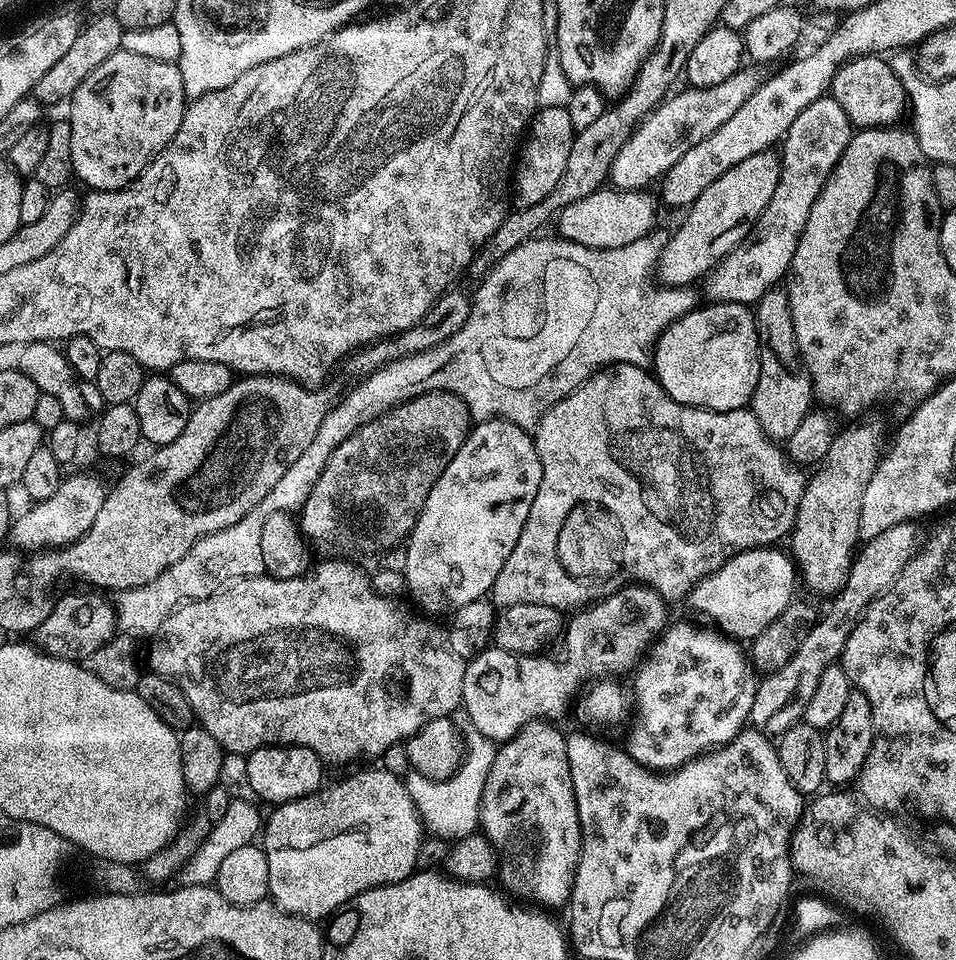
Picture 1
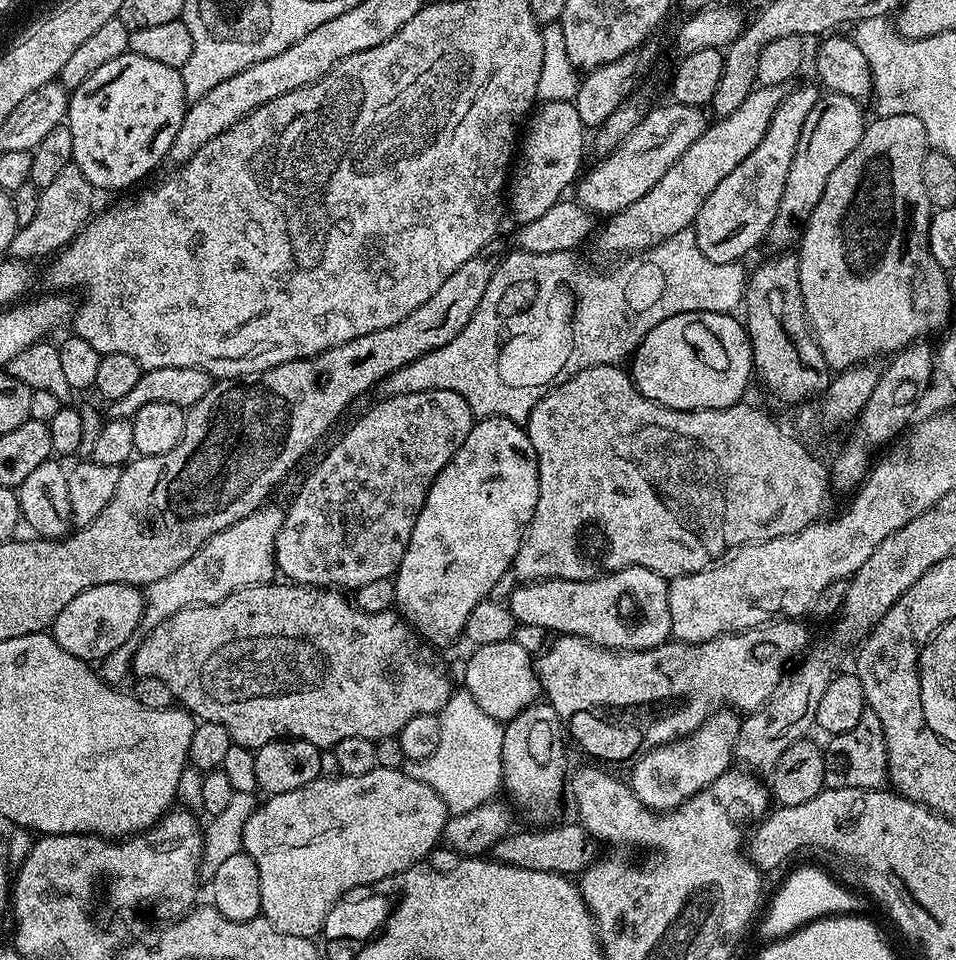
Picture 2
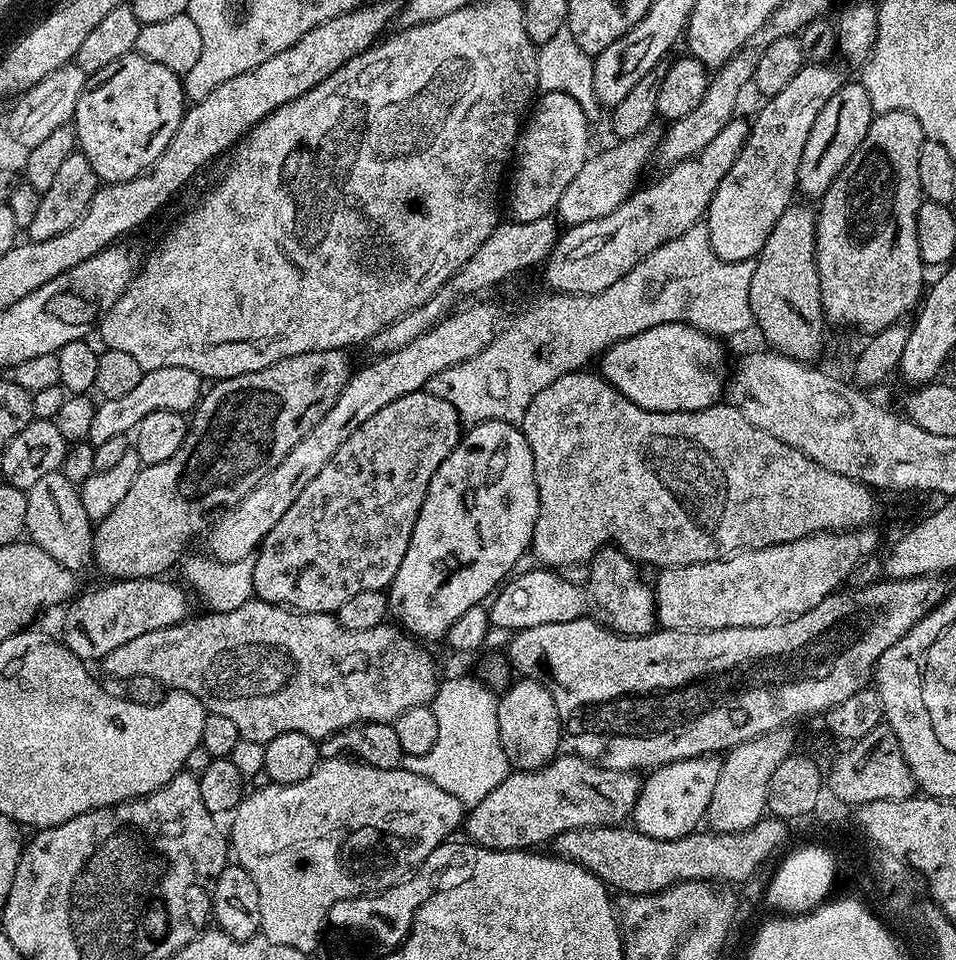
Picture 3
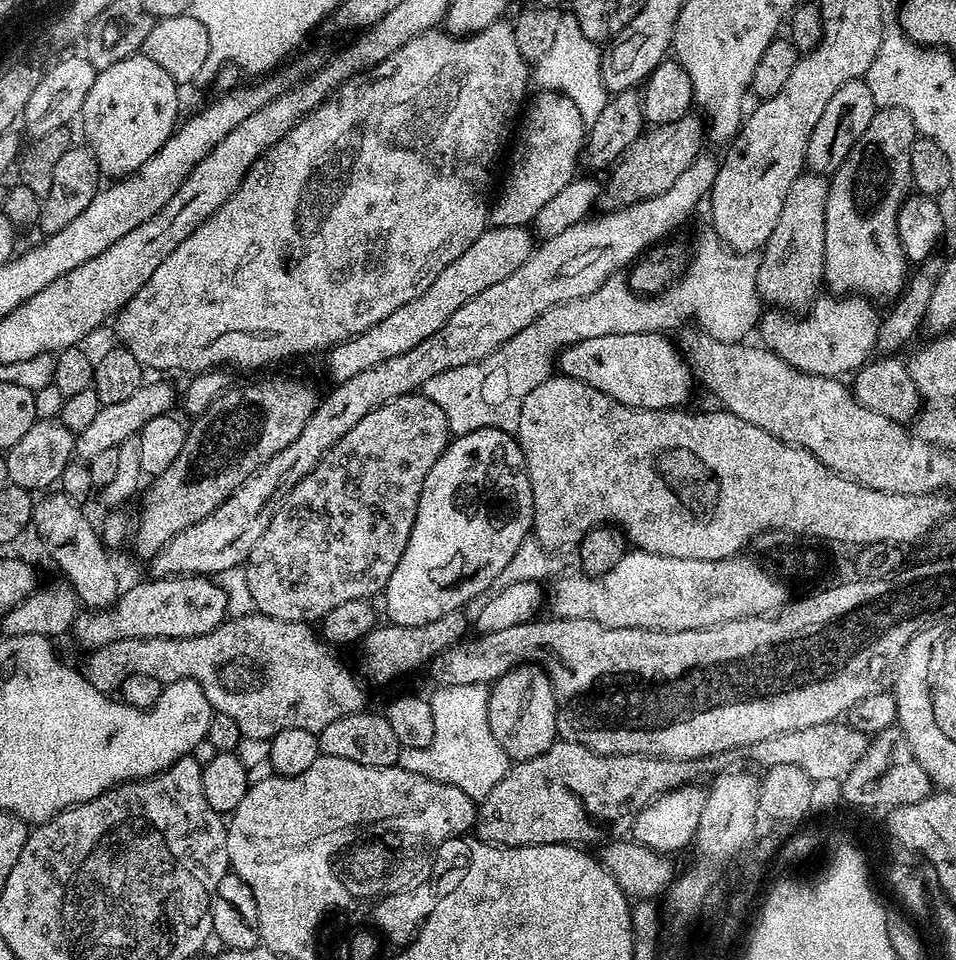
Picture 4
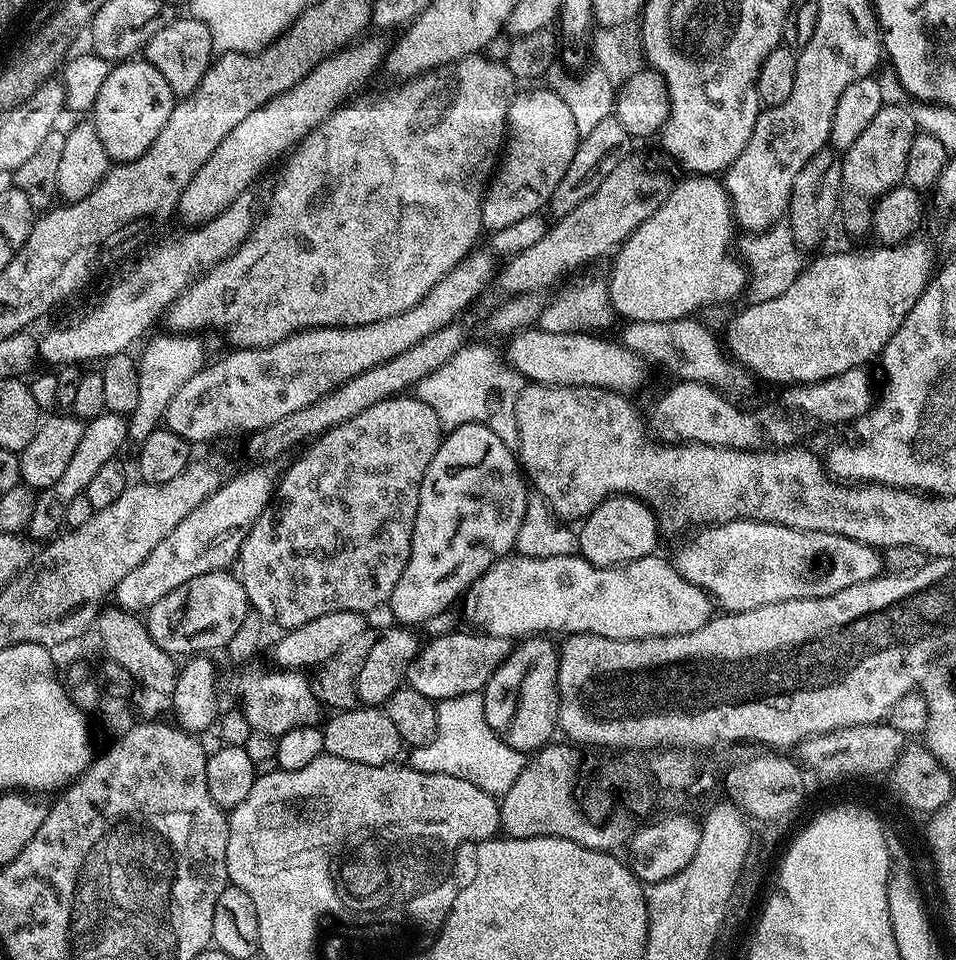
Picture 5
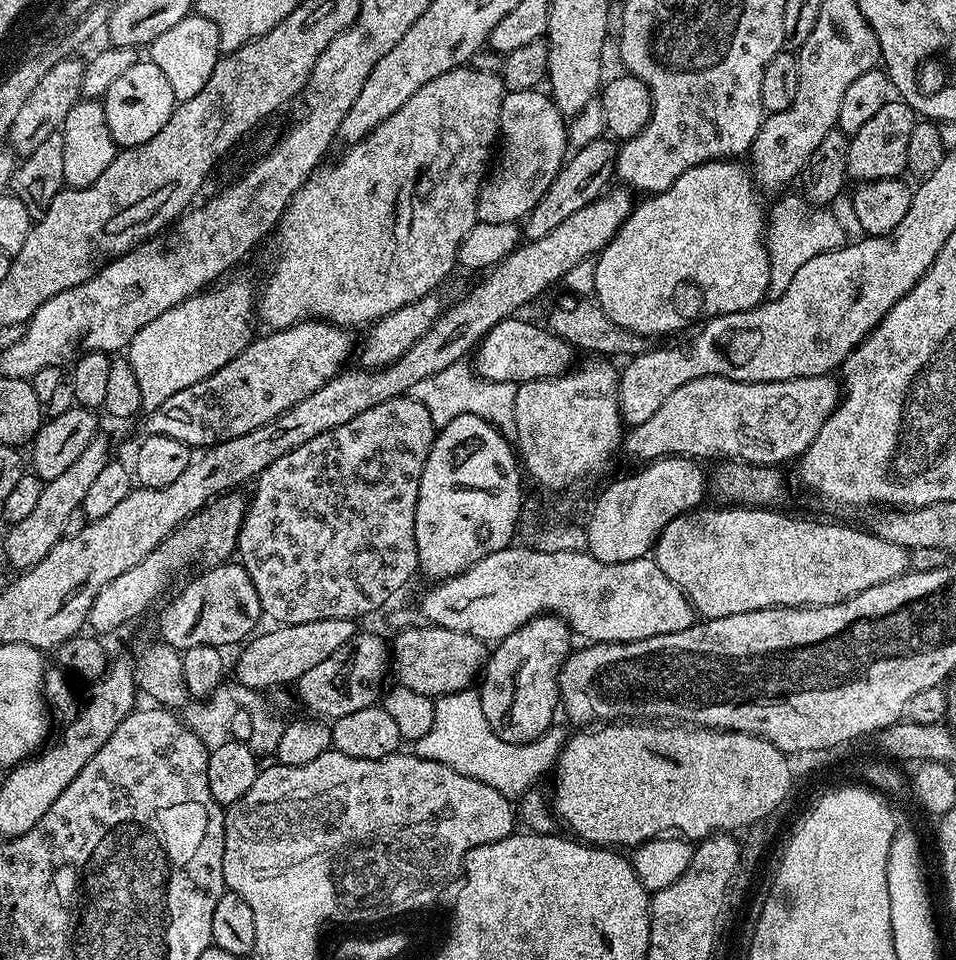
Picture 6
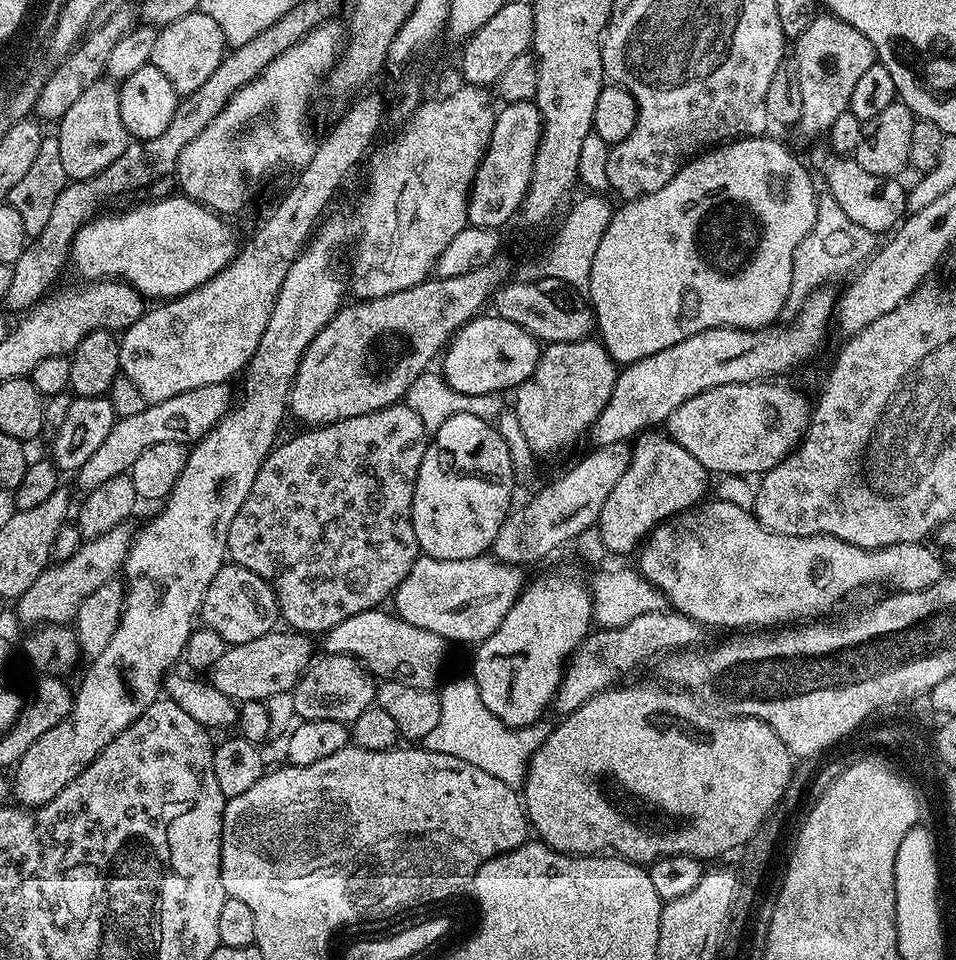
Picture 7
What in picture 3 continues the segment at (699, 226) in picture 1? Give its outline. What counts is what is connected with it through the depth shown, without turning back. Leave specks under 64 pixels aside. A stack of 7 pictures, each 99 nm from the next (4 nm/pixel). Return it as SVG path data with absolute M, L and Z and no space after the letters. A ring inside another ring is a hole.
M808 62L794 74L788 85L778 94L767 97L763 101L760 113L750 124L750 131L734 166L722 178L718 190L714 190L714 198L710 202L706 213L706 223L710 234L710 246L714 246L714 254L725 262L742 262L759 256L766 238L770 238L770 230L778 226L778 218L792 203L797 195L796 179L798 178L798 162L802 158L802 149L806 146L806 138L810 138L810 129L814 127L814 118L838 94L838 90L845 84L843 76L833 65L828 62Z

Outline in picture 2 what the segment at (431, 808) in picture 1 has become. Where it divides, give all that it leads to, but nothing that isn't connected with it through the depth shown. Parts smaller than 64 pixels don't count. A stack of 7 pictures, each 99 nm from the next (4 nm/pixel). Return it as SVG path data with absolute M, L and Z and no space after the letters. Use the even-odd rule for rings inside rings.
M466 690L453 691L452 697L440 713L442 738L438 750L430 758L405 760L403 771L418 782L426 782L438 798L448 807L449 813L469 812L488 803L501 791L504 783L502 774L502 738L504 730L501 721L490 718L486 710L474 702Z

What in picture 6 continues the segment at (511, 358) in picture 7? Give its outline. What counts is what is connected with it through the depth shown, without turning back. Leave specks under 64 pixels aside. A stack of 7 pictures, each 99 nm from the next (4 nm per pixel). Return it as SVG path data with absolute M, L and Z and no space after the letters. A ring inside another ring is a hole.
M509 318L498 322L485 334L475 349L474 367L476 375L483 380L510 382L517 386L531 380L545 380L551 376L562 376L573 367L574 348L561 336L548 331L547 327L531 324L528 320Z

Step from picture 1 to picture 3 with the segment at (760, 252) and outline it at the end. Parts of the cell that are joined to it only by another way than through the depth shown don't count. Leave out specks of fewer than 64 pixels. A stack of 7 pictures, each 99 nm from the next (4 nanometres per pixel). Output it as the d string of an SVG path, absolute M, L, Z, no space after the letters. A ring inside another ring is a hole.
M845 82L838 90L838 94L834 94L834 98L830 98L830 102L822 106L818 118L814 118L810 138L806 138L806 146L802 149L802 158L798 162L796 187L801 197L809 196L804 198L816 202L826 194L826 190L830 190L834 178L842 174L854 150L862 146L862 138L866 138L866 130L870 130L873 115L870 98L866 94L863 83L860 82L856 84Z

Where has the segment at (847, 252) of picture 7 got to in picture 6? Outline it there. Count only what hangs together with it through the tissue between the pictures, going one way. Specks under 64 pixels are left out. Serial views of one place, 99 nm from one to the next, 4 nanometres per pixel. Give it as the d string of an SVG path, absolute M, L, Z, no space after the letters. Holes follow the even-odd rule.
M781 195L776 206L770 210L770 223L766 228L766 243L768 245L768 257L770 258L770 286L769 293L778 297L790 286L794 274L810 258L814 258L823 252L829 252L835 248L842 248L846 243L844 228L836 216L831 216L828 210L816 210L810 207L803 195Z

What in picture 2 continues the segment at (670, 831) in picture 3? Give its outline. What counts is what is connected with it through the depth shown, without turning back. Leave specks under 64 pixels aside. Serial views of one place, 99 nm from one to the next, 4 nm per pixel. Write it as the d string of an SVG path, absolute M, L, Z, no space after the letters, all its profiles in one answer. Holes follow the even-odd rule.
M721 710L714 713L697 732L689 732L679 740L647 749L631 765L633 768L630 777L634 794L644 807L651 808L654 812L670 812L713 784L723 772L729 771L734 764L740 722L741 717L735 711Z

